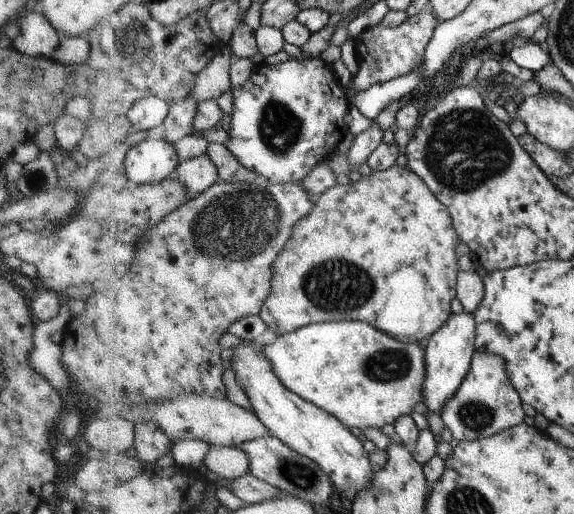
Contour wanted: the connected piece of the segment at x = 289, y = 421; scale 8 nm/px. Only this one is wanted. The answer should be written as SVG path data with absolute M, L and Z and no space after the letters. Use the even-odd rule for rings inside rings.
M243 341L234 352L230 367L235 371L238 384L250 399L254 411L270 428L273 436L320 464L332 476L339 492L352 496L370 487L370 476L374 472L371 471L363 442L355 436L354 430L327 409L293 392L276 373L274 362L267 356L263 345Z

